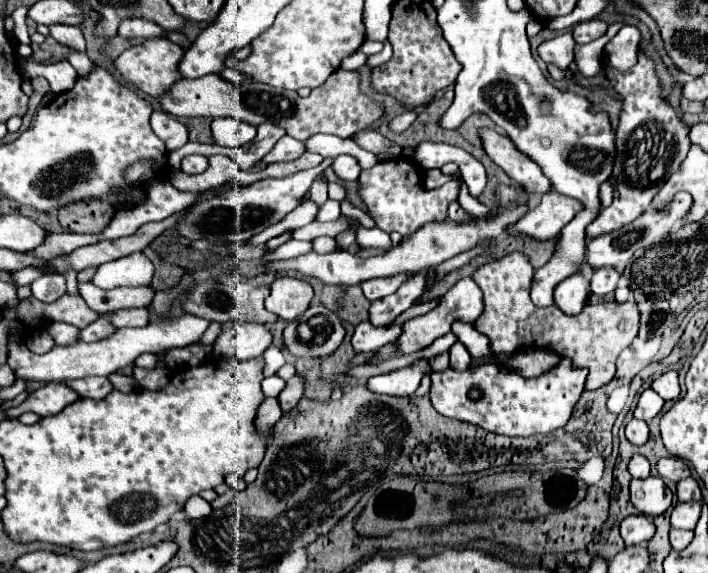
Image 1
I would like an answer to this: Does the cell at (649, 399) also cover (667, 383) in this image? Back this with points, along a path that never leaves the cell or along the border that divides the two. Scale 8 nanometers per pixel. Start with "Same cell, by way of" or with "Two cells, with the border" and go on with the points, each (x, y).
Two cells, with the border (651, 388), (653, 389), (653, 391), (655, 391), (655, 393), (658, 393), (666, 401)

